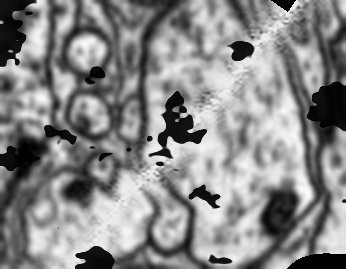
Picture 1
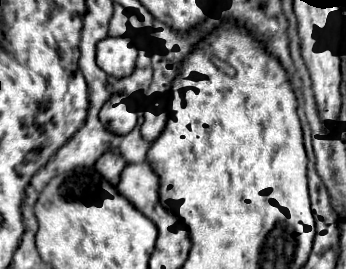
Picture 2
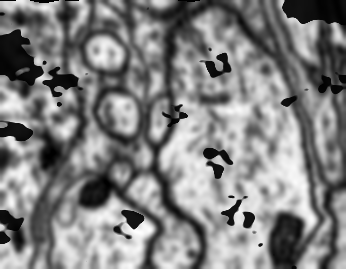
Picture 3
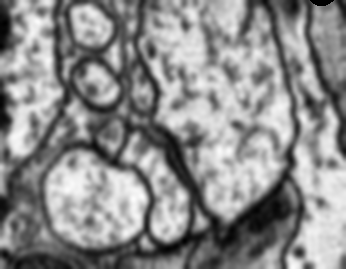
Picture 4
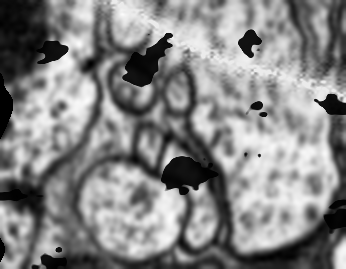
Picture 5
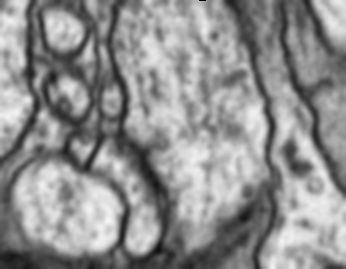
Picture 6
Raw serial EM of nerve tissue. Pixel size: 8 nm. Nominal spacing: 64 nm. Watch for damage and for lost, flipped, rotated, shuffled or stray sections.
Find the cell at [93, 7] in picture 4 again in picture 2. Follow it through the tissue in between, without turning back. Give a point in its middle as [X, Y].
[117, 57]

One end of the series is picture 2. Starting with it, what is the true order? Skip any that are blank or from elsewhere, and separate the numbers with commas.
2, 3, 1, 5, 6, 4

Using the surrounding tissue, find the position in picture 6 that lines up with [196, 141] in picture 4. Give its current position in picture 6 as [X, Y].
[170, 145]

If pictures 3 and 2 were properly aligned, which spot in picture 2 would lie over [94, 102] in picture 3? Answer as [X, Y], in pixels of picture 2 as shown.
[98, 100]

